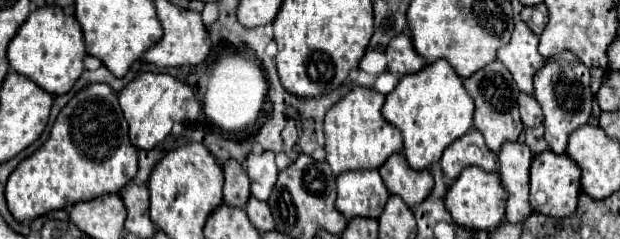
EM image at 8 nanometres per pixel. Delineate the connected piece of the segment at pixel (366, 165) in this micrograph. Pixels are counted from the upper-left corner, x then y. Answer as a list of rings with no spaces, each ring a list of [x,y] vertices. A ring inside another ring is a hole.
[[[354,87],[326,113],[326,161],[330,163],[334,175],[356,169],[378,169],[390,155],[402,151],[402,133],[398,127],[384,121],[380,113],[382,105],[384,95],[378,91],[368,87]]]

